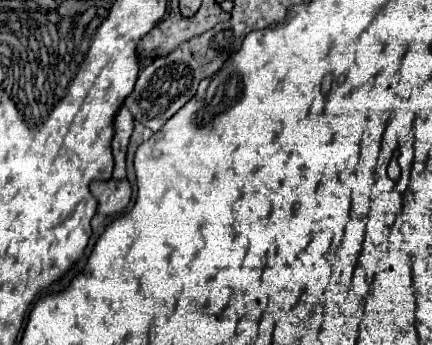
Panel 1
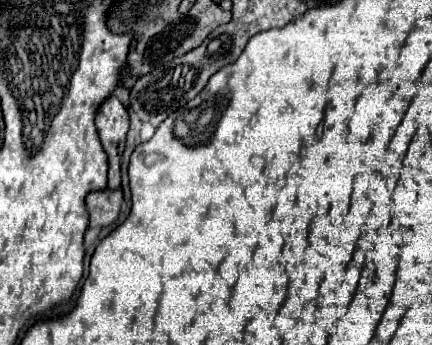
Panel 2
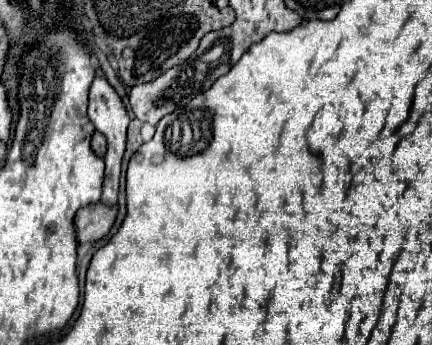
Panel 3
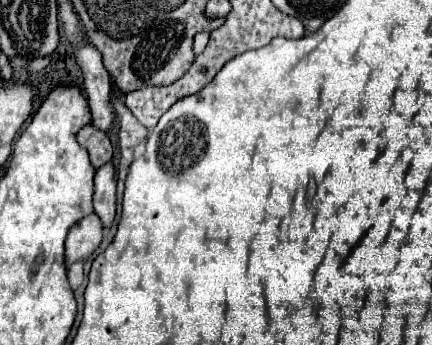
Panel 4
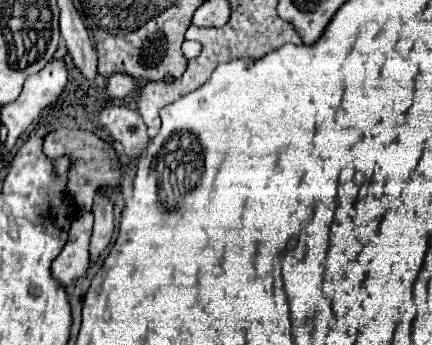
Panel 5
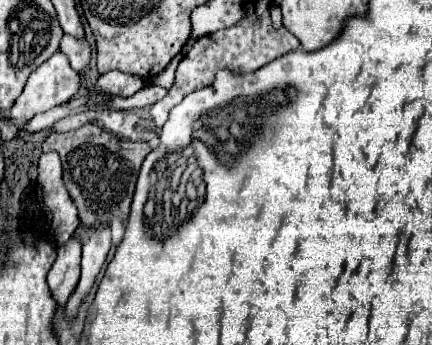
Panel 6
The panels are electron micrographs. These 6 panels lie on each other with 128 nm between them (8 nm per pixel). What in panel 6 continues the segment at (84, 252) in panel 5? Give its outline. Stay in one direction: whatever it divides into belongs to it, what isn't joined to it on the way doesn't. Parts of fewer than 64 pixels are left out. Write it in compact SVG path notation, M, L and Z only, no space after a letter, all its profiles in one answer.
M70 238L68 244L58 248L58 258L48 272L48 286L50 286L50 292L52 292L58 308L62 308L66 304L66 300L70 298L70 294L74 292L74 288L78 284L80 252L82 252L80 240Z

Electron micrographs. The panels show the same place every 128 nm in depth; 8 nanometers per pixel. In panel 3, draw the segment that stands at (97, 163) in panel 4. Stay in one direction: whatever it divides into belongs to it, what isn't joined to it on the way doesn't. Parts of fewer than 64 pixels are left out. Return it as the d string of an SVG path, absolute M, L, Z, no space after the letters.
M94 132L94 134L92 134L92 150L94 150L94 154L102 158L102 156L106 154L106 148L108 148L106 138L104 138L100 132Z

